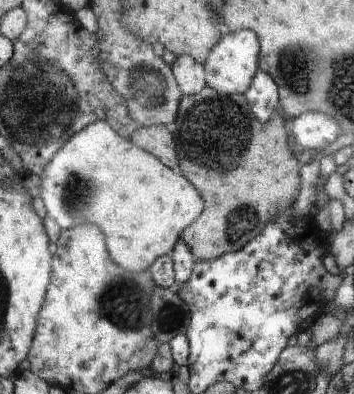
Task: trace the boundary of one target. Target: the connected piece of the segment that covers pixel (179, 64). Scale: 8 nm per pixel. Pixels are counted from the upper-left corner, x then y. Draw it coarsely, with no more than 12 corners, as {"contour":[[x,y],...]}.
{"contour":[[191,55],[172,65],[183,95],[206,88],[206,69]]}

